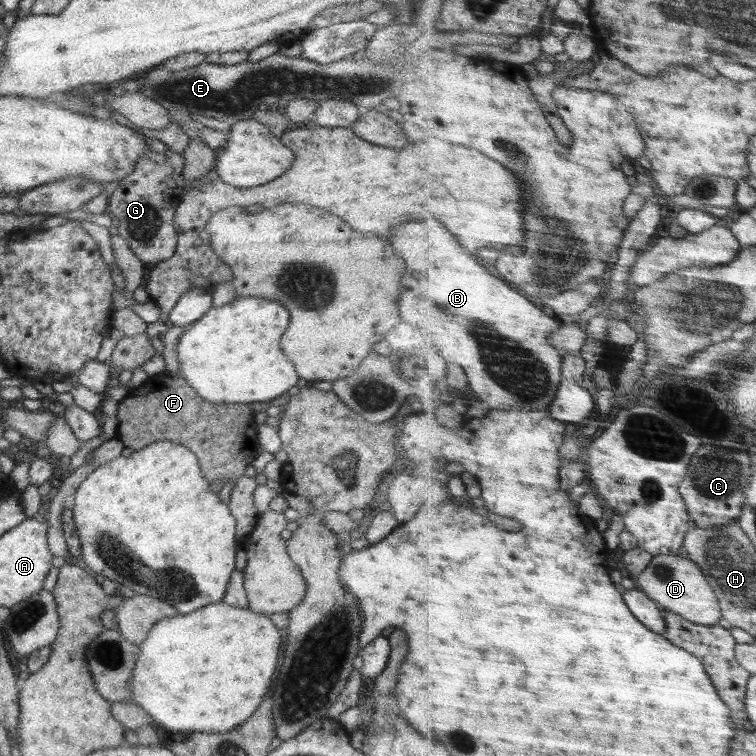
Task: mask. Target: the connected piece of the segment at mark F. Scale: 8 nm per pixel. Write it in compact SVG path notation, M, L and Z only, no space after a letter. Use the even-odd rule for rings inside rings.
M166 372L150 376L142 386L132 389L117 404L119 420L116 437L125 447L140 450L154 441L169 440L188 447L198 459L202 475L208 484L214 480L238 480L247 466L258 455L256 412L239 403L210 404L202 400L182 374L172 376ZM206 410L212 410L206 414Z

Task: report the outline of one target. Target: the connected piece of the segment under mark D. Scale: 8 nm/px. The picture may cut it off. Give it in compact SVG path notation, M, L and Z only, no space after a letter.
M685 553L655 556L650 566L638 575L637 586L653 598L665 611L680 614L684 619L698 624L719 625L723 618L721 601L713 585L698 562Z

